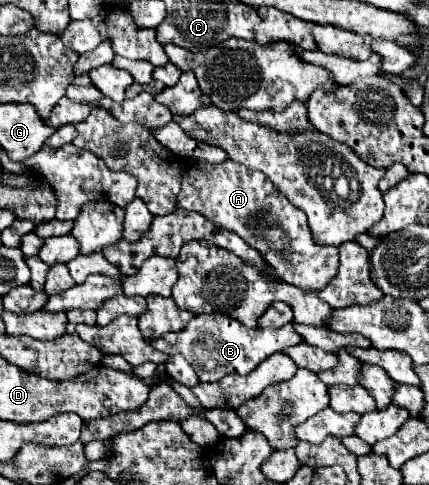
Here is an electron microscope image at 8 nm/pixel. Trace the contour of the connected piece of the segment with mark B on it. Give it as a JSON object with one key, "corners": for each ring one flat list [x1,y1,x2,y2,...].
{"corners":[[213,313,213,317,201,317,197,315,191,319,187,329,181,333,165,333,165,337,159,337,157,341,151,341,151,345,163,353,181,353,195,369,201,383,213,383,225,377,227,373,247,375,251,373,265,357,285,351,291,345,299,345,303,337,295,331,293,323,283,325,281,329,247,329,239,321,233,321,231,317,221,317]]}

